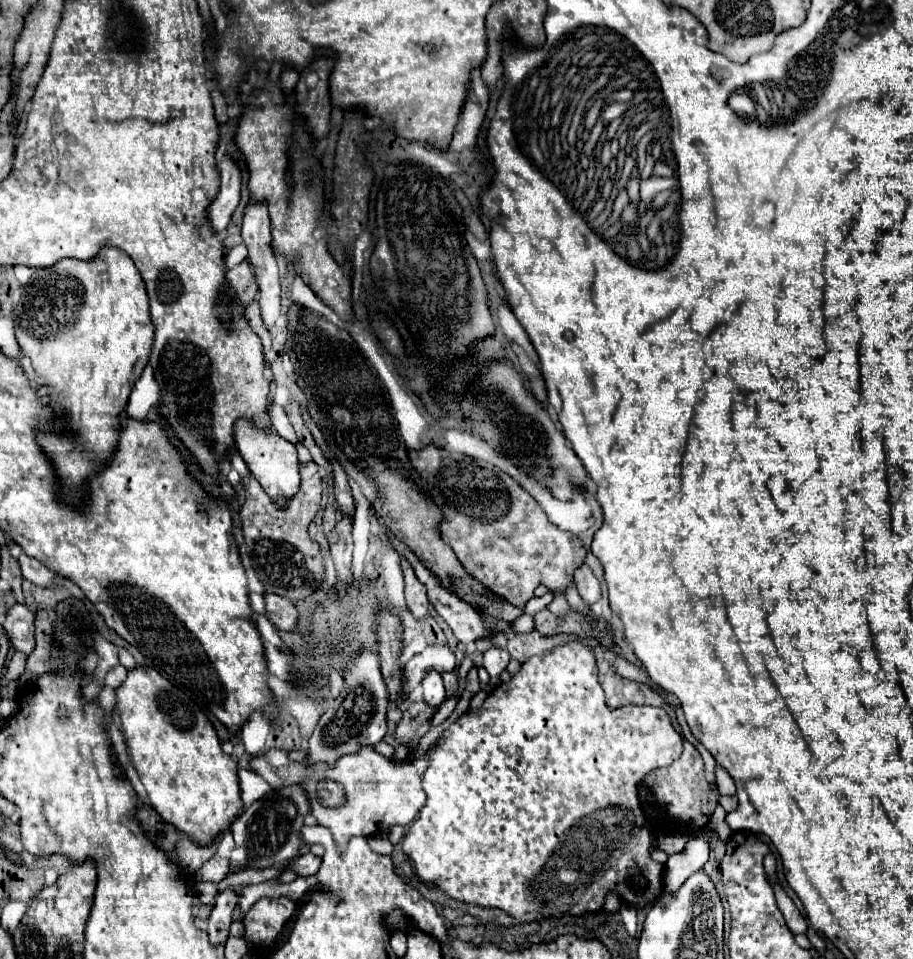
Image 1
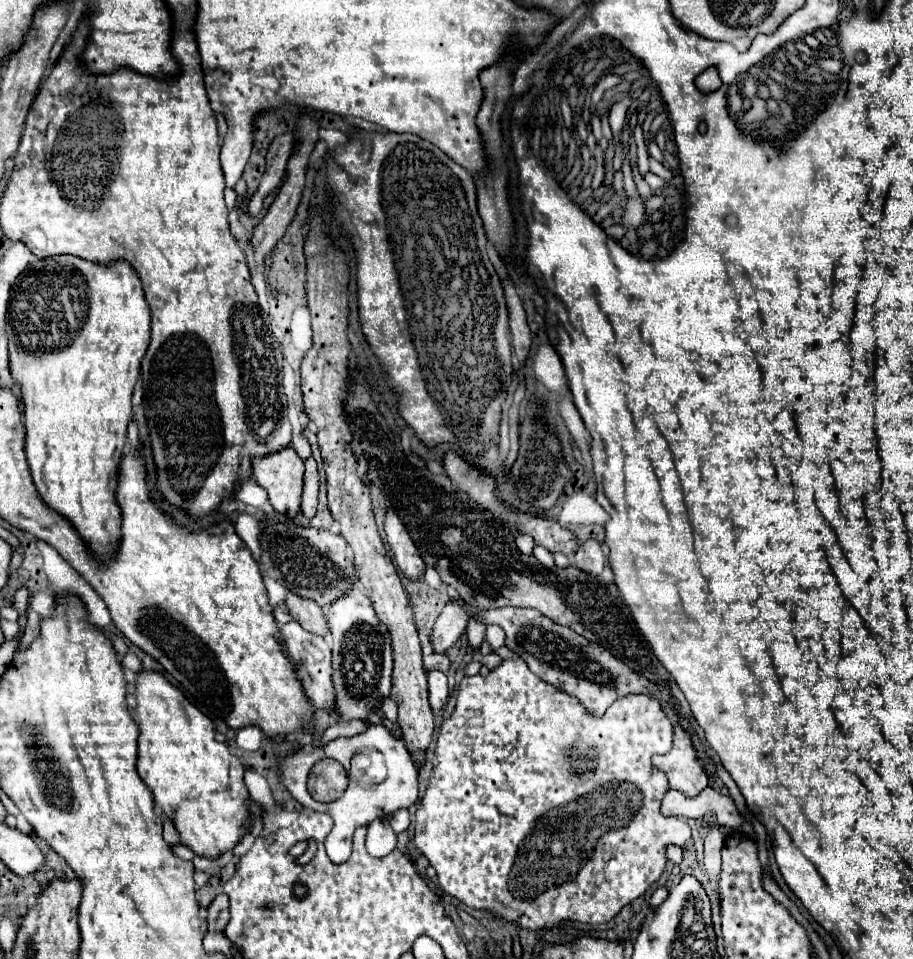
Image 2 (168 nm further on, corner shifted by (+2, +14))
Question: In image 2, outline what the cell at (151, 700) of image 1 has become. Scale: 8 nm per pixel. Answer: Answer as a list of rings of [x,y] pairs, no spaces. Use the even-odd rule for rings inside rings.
[[[142,670],[136,678],[136,718],[138,718],[138,774],[144,784],[152,790],[154,802],[166,812],[166,816],[174,822],[180,832],[182,844],[194,850],[198,856],[220,856],[232,850],[238,840],[244,836],[244,822],[248,818],[246,796],[248,790],[244,786],[244,766],[240,758],[234,756],[226,744],[216,742],[214,722],[202,714],[174,684],[170,684],[160,672]]]

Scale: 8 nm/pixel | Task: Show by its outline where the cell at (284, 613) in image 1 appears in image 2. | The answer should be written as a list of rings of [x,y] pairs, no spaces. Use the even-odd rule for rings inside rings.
[[[296,594],[286,596],[286,608],[292,620],[296,620],[304,630],[310,630],[314,634],[324,636],[328,632],[328,624],[324,620],[324,614],[320,606],[308,598],[300,598]]]

